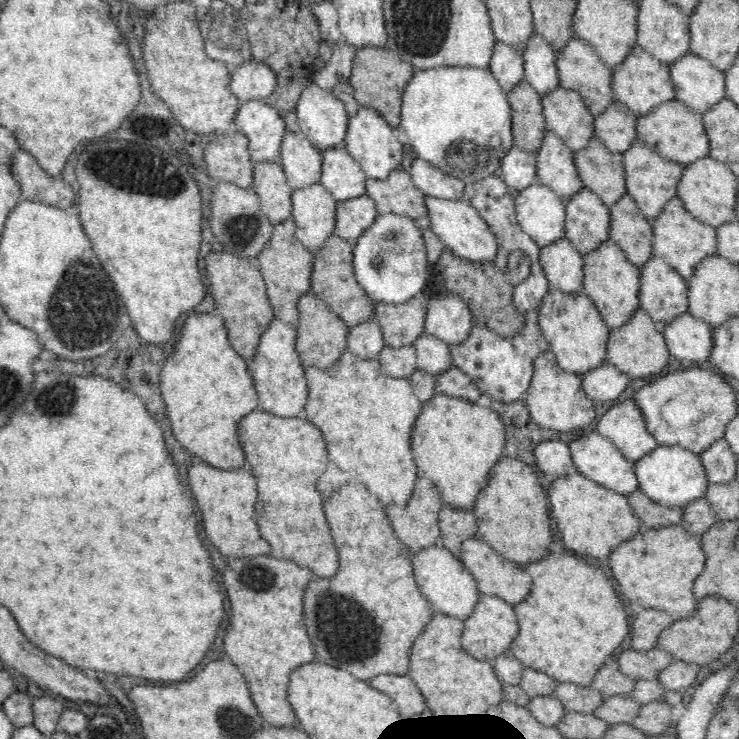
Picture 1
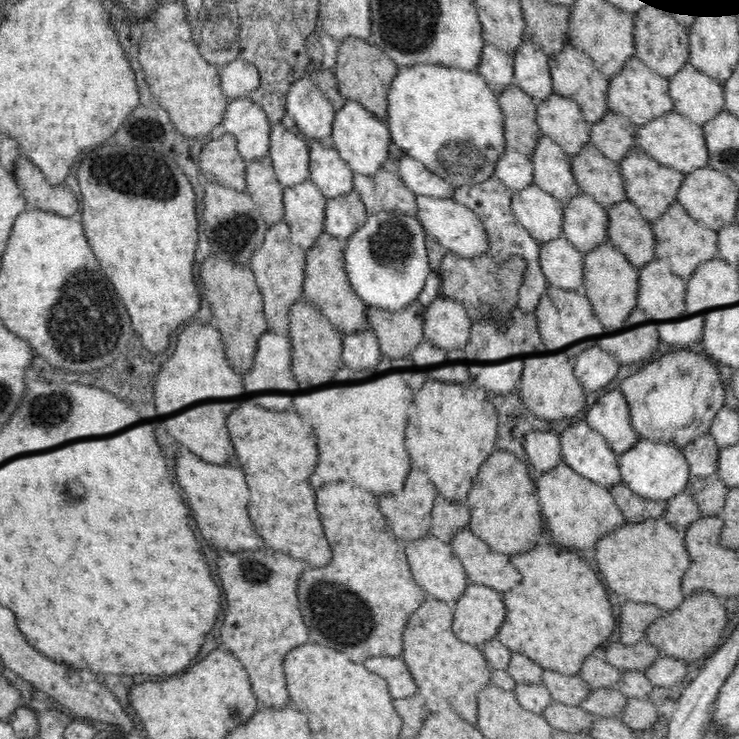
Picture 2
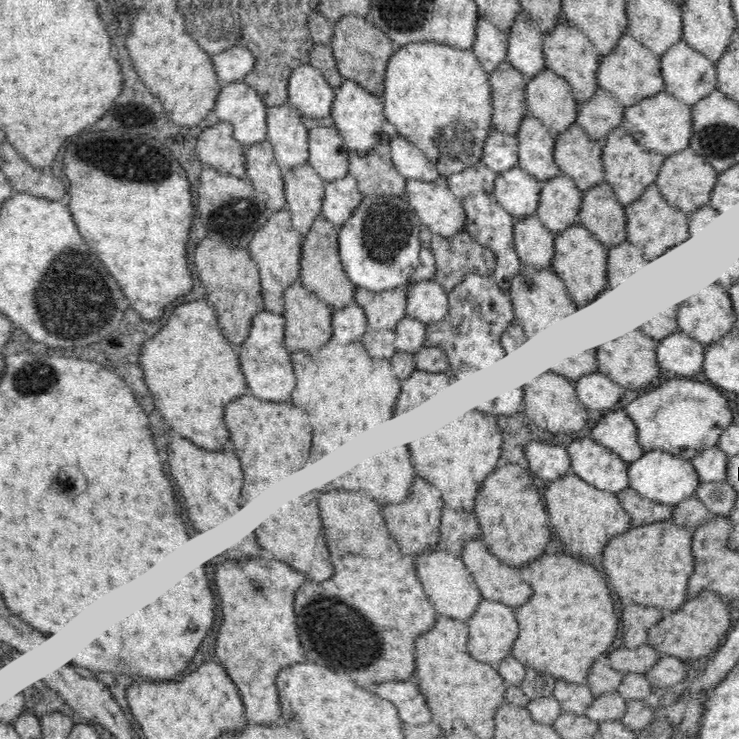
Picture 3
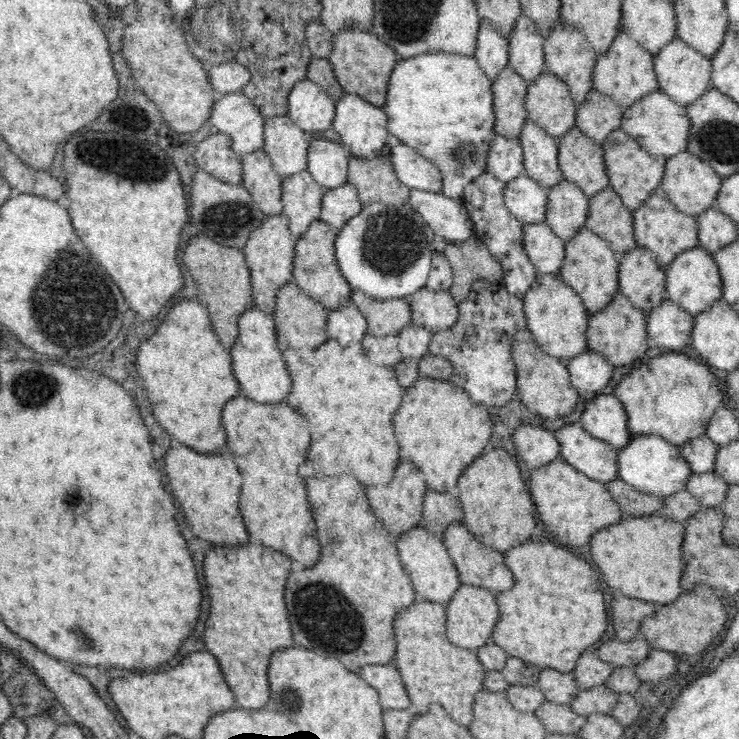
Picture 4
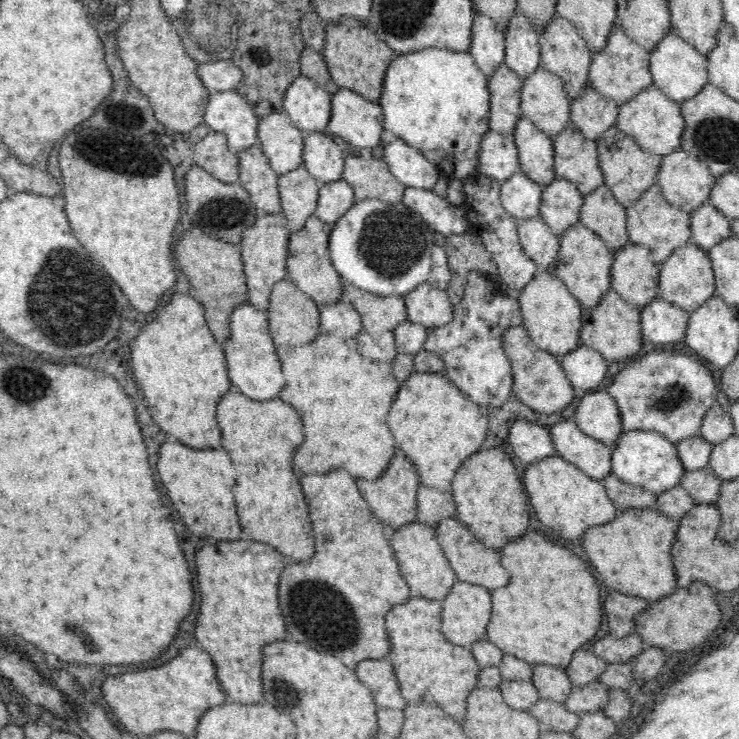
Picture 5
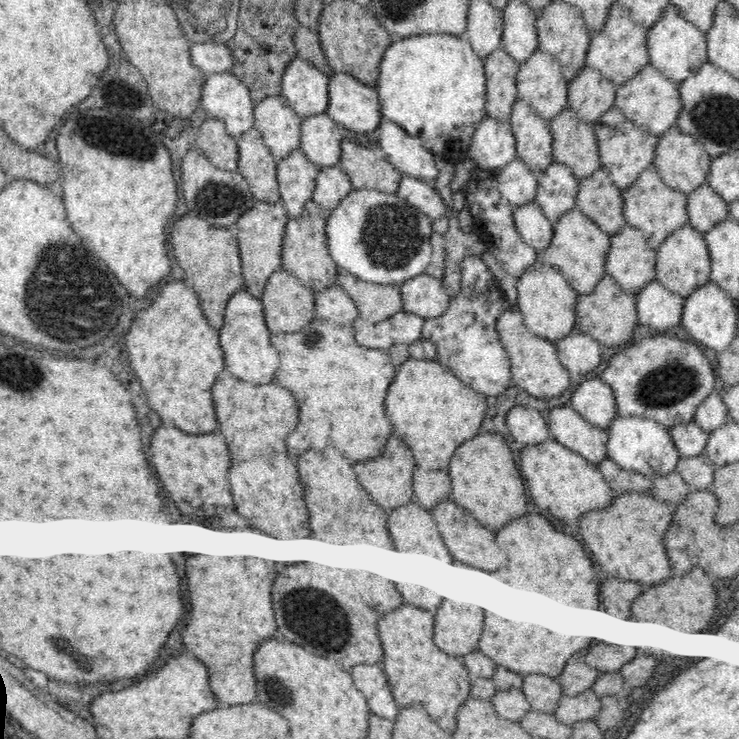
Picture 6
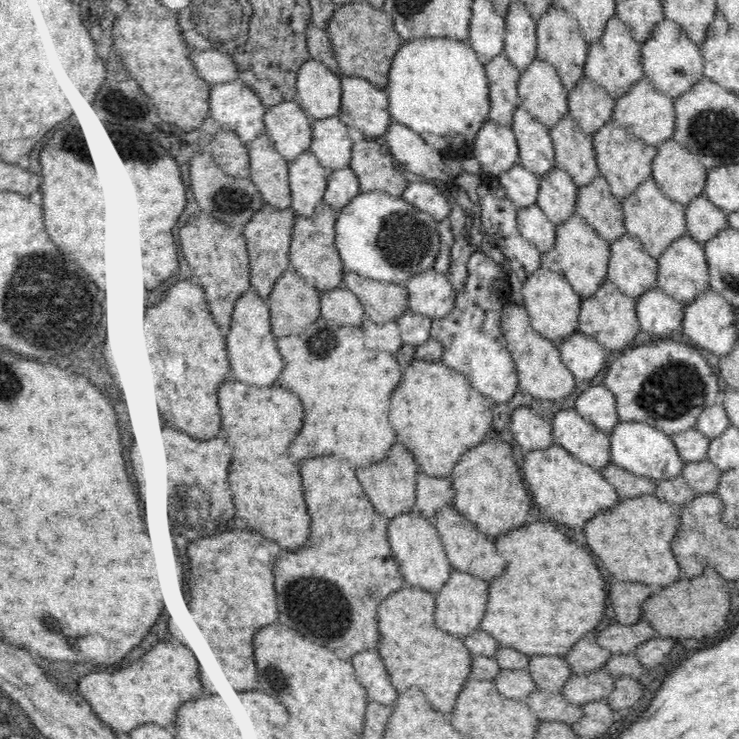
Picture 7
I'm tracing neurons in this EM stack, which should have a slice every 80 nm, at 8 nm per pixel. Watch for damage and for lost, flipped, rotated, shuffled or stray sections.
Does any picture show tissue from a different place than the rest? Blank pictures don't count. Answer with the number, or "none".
none

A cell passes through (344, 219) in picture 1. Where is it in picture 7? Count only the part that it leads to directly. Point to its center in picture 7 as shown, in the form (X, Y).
(343, 185)

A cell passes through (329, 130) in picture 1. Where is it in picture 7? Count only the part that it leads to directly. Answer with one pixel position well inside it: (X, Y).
(319, 91)

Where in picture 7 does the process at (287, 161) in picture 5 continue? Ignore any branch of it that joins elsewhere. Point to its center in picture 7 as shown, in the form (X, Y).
(287, 125)

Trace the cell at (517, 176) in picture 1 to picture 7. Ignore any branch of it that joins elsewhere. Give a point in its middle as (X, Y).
(495, 149)

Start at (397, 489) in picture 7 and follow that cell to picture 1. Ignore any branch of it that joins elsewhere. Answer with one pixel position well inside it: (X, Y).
(417, 525)

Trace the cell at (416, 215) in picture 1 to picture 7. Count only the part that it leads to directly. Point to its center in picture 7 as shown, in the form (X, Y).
(376, 170)

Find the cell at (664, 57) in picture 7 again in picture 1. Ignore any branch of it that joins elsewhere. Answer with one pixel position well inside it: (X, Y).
(697, 83)

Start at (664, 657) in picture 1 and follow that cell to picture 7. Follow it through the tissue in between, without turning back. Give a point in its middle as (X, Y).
(621, 638)

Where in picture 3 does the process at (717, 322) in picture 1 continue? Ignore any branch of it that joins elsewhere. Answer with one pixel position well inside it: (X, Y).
(706, 314)

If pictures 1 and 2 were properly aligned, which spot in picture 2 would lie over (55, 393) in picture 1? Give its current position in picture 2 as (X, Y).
(57, 406)

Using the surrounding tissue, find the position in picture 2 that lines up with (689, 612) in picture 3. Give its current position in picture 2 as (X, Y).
(681, 609)

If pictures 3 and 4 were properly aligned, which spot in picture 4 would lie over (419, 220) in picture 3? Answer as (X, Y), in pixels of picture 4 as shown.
(429, 231)

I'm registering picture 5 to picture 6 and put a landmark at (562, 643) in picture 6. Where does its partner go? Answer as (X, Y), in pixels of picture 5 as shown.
(564, 630)

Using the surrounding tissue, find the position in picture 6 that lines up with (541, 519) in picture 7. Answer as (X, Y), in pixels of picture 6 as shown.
(532, 508)

